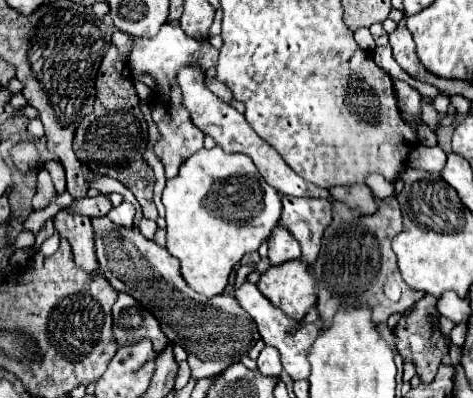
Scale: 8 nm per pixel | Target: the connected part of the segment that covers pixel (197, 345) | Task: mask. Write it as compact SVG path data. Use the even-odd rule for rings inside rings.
M107 216L93 218L91 224L99 272L105 274L113 288L139 300L159 320L165 336L187 350L189 358L193 358L193 362L189 360L193 380L209 378L225 370L227 364L239 362L257 344L261 338L257 326L233 296L213 296L207 310L207 304L201 304L201 294L189 288L179 276L177 260L155 240L145 238L135 224L131 228L117 226Z

